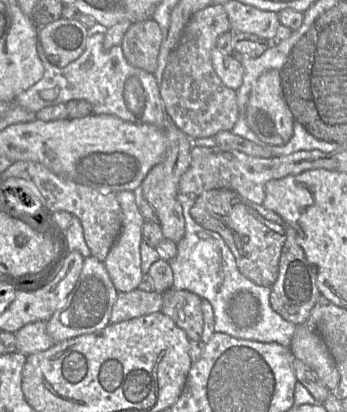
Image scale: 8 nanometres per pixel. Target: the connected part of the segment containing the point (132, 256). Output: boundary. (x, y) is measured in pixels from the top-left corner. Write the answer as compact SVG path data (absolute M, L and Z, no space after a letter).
M119 191L117 200L122 210L122 227L105 260L105 268L118 293L138 288L141 270L140 244L144 218L137 207L137 192Z

